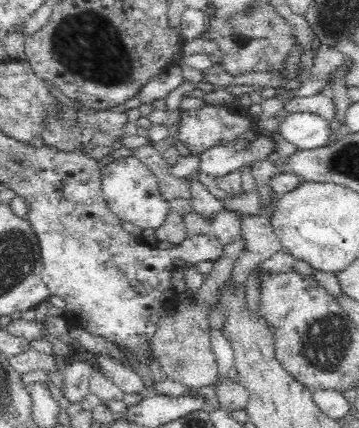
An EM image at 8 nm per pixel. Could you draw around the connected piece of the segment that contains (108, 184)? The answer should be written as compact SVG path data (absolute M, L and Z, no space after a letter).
M124 157L105 165L101 183L102 193L108 208L118 216L120 221L129 221L136 227L158 229L170 210L169 203L161 194L158 178L136 157Z

